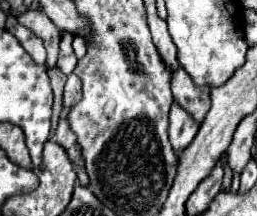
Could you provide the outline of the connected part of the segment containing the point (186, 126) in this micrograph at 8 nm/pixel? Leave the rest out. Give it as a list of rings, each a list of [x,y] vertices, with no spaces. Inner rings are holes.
[[[176,101],[170,107],[170,141],[176,153],[180,153],[182,149],[186,149],[192,139],[196,137],[200,129],[198,121],[192,121],[192,117],[188,117],[188,113],[184,113],[184,109],[180,109],[180,105],[176,105]]]

